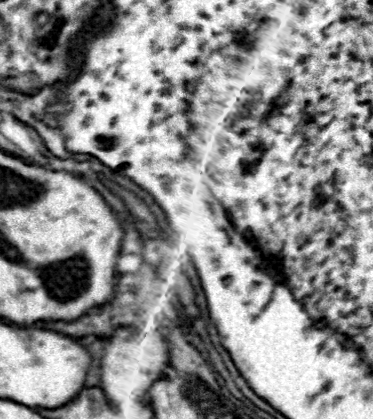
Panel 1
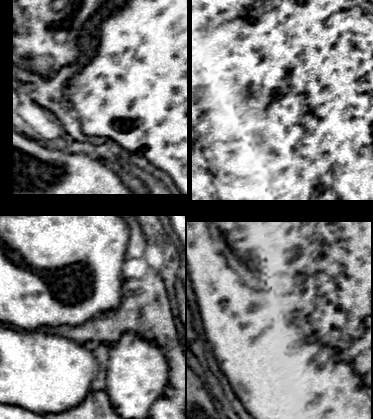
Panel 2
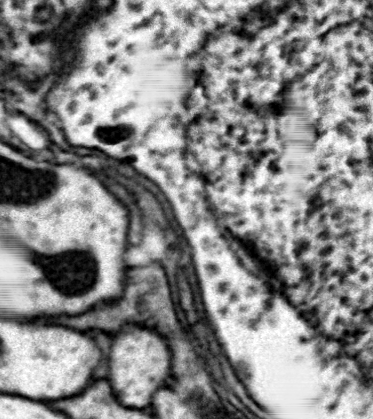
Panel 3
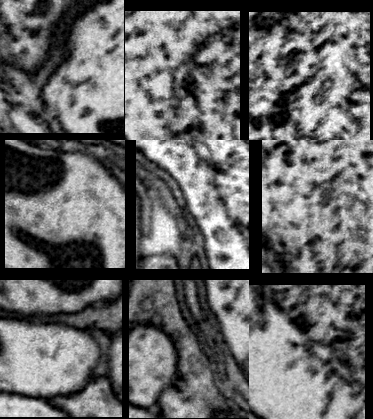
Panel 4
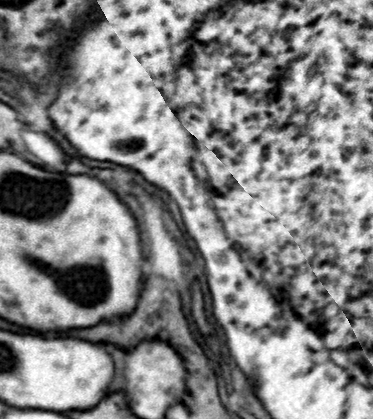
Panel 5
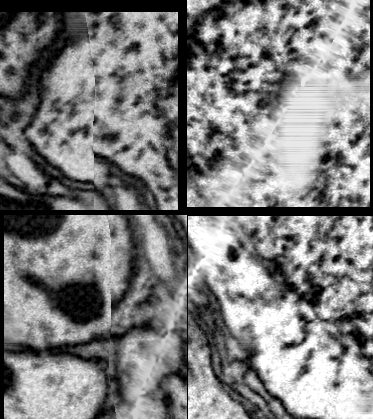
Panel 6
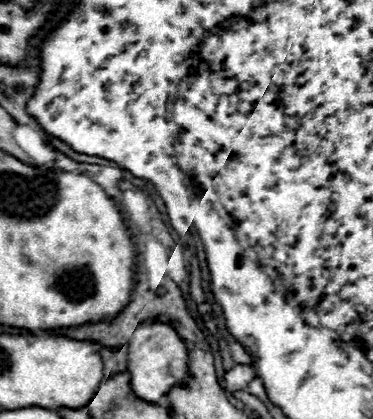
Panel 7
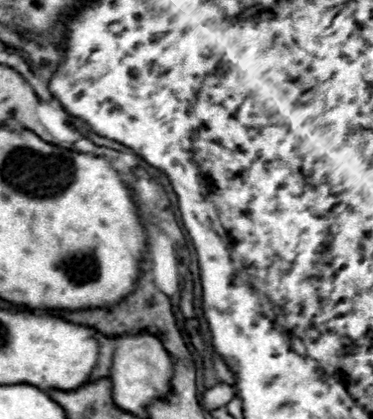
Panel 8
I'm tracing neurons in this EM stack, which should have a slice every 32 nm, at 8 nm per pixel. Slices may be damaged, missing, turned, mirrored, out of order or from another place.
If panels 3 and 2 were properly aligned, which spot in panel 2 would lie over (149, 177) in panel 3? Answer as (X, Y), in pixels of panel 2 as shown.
(164, 167)

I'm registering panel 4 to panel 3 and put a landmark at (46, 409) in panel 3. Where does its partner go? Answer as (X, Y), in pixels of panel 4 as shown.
(43, 407)

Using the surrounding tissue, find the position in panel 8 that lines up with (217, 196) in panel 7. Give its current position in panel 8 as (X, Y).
(217, 214)

